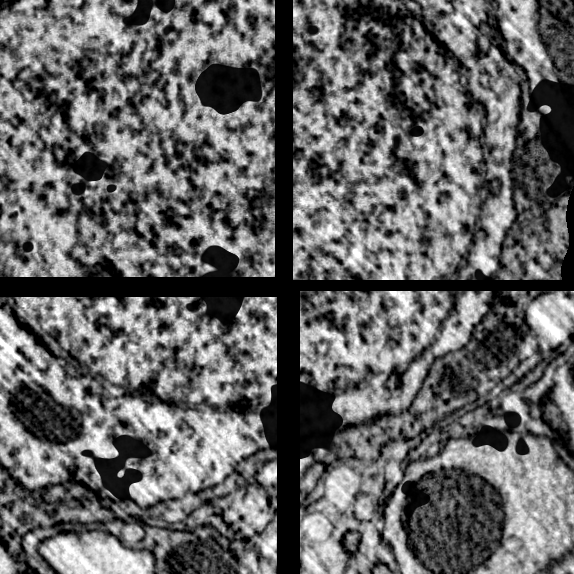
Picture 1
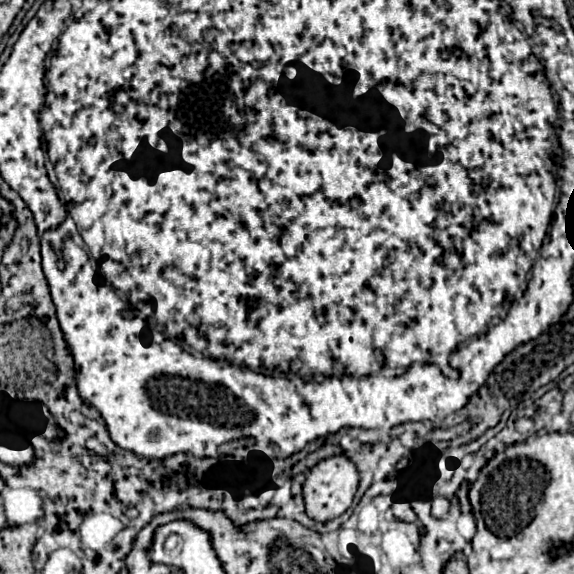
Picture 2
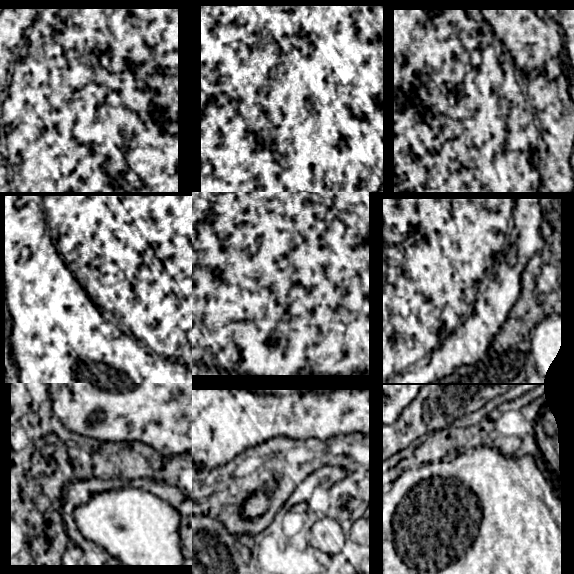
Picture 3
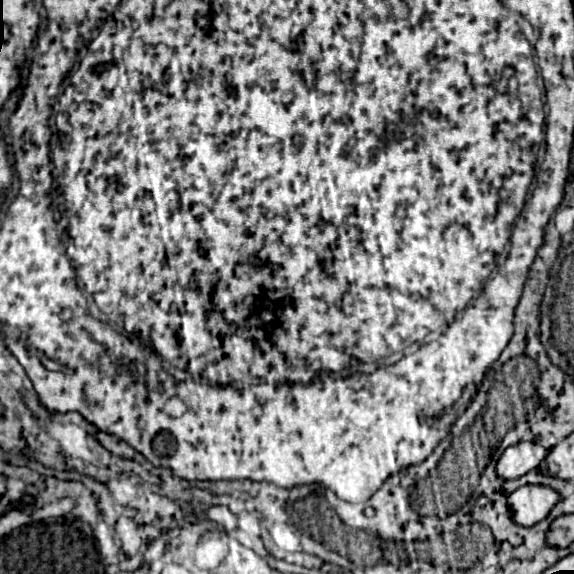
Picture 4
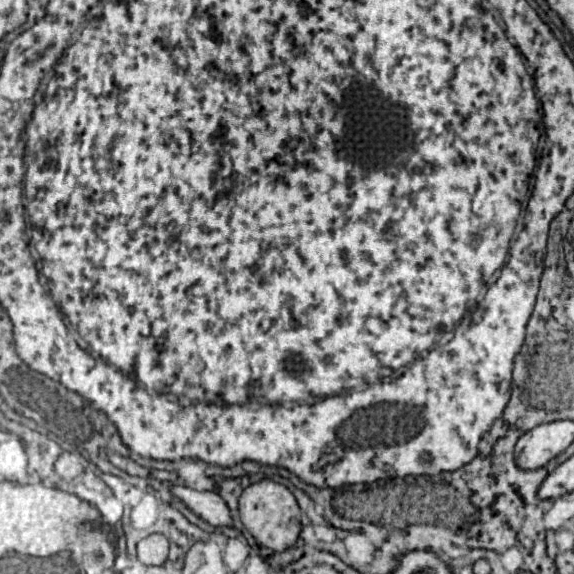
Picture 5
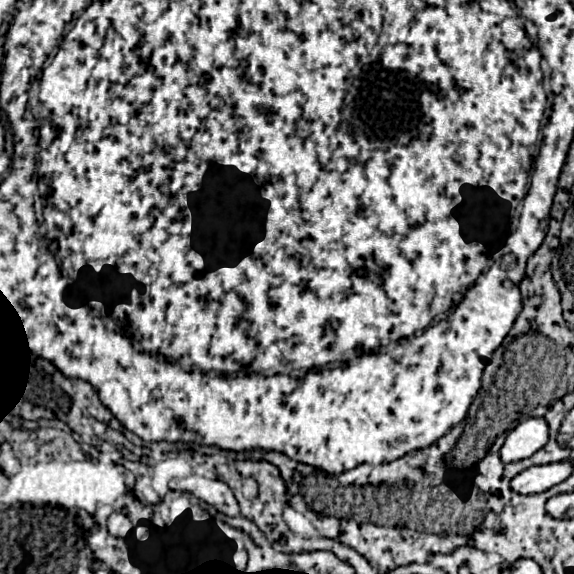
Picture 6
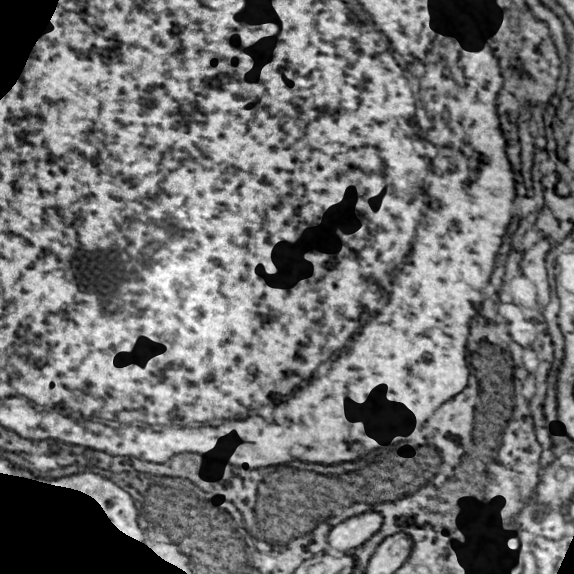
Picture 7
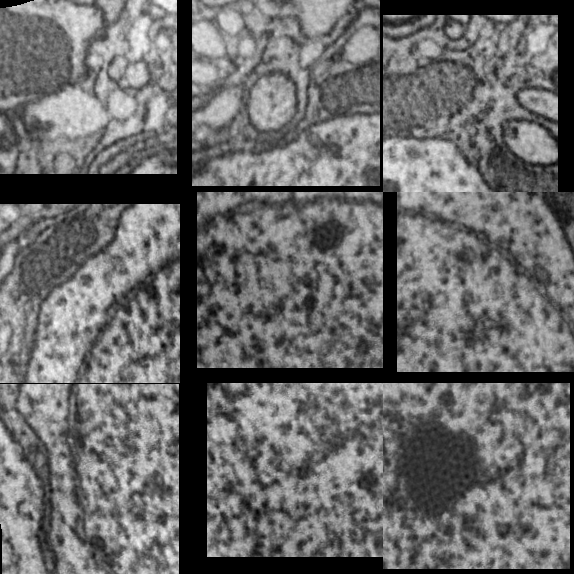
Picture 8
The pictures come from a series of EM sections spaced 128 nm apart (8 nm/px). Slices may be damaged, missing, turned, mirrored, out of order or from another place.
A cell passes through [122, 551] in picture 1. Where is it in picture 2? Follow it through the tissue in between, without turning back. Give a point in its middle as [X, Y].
[181, 544]

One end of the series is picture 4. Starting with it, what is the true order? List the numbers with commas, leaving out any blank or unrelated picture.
4, 7, 6, 8, 5, 2, 3, 1

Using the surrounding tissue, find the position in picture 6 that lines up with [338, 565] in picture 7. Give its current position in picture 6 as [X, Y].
[553, 445]

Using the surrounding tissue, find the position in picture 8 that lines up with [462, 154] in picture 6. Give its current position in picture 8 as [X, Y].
[506, 408]

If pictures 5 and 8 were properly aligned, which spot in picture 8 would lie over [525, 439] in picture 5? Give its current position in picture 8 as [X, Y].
[525, 156]

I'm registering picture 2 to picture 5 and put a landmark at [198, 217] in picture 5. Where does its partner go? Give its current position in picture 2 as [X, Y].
[388, 186]

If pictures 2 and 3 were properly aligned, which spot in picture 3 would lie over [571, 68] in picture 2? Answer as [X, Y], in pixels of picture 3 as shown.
[560, 109]

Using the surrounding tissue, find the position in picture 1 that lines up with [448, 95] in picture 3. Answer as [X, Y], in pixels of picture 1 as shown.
[385, 76]

